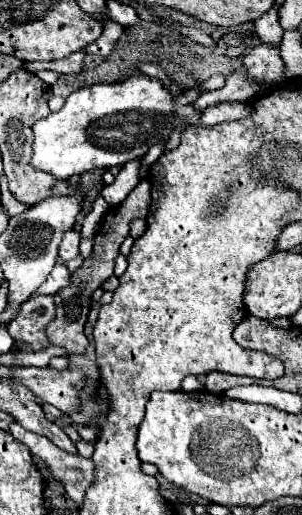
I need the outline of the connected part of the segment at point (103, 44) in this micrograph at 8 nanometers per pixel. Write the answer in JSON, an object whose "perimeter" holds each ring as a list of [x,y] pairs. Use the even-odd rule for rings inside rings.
{"perimeter":[[[107,21],[105,29],[103,29],[103,35],[87,47],[87,53],[109,57],[117,47],[117,39],[113,39],[113,31],[123,31],[123,25],[119,25],[115,21]]]}

